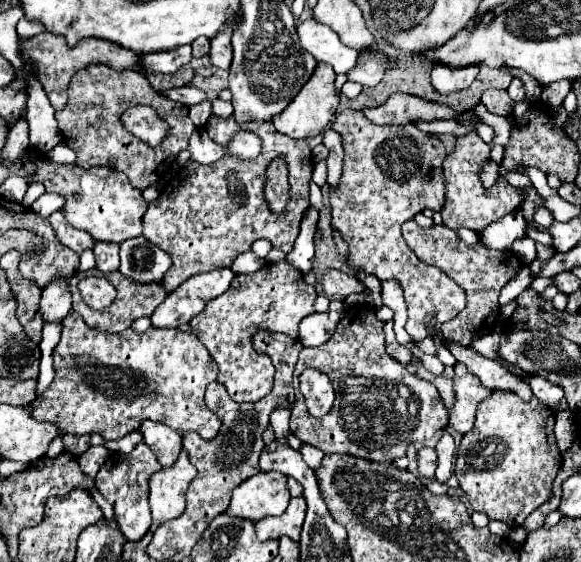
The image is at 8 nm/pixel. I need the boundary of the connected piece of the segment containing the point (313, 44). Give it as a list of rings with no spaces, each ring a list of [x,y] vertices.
[[[305,20],[299,24],[299,42],[301,46],[317,60],[327,62],[335,68],[337,74],[347,74],[351,68],[355,68],[359,50],[345,46],[337,34],[325,24],[319,24],[317,20]]]

